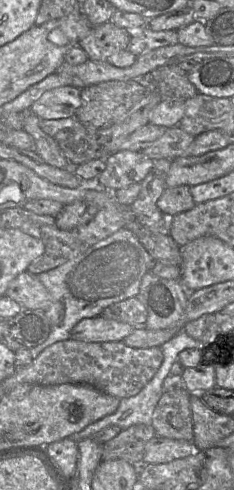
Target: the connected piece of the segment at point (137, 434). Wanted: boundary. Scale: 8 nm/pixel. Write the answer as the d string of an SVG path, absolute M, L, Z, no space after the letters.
M138 424L120 430L116 437L103 445L102 460L122 459L141 467L144 464L146 444L155 436L152 424Z

